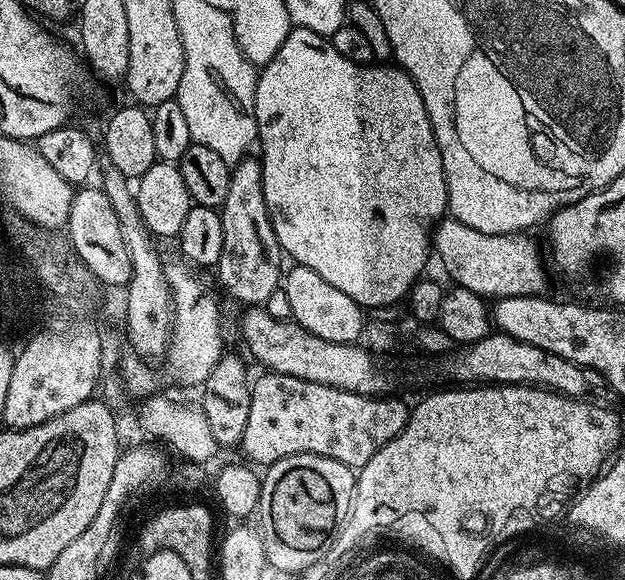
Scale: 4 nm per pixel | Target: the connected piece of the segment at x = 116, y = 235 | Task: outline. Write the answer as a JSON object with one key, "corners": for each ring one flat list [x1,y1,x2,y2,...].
{"corners":[[87,184,75,190,73,208,69,210,69,220,65,227,65,237,70,242,70,249,88,266,104,287,126,287,131,278,131,257,121,236,121,224,117,224,117,212,109,204,109,196,98,185]]}

